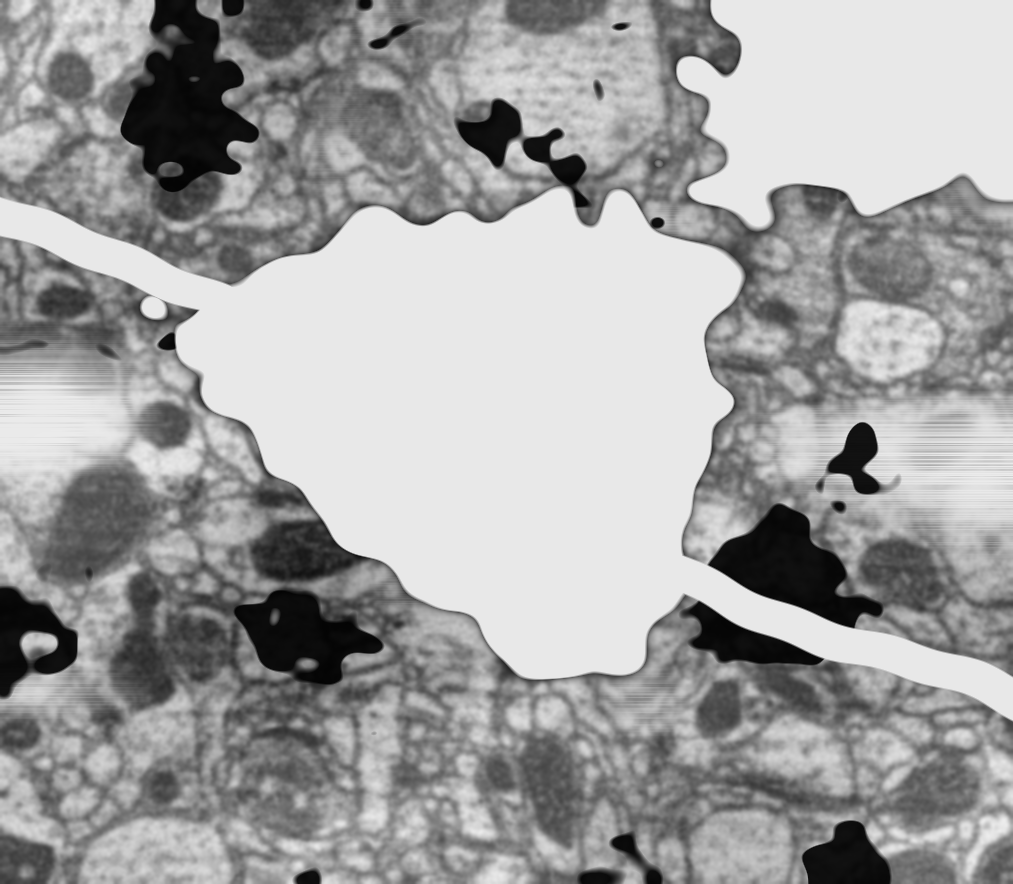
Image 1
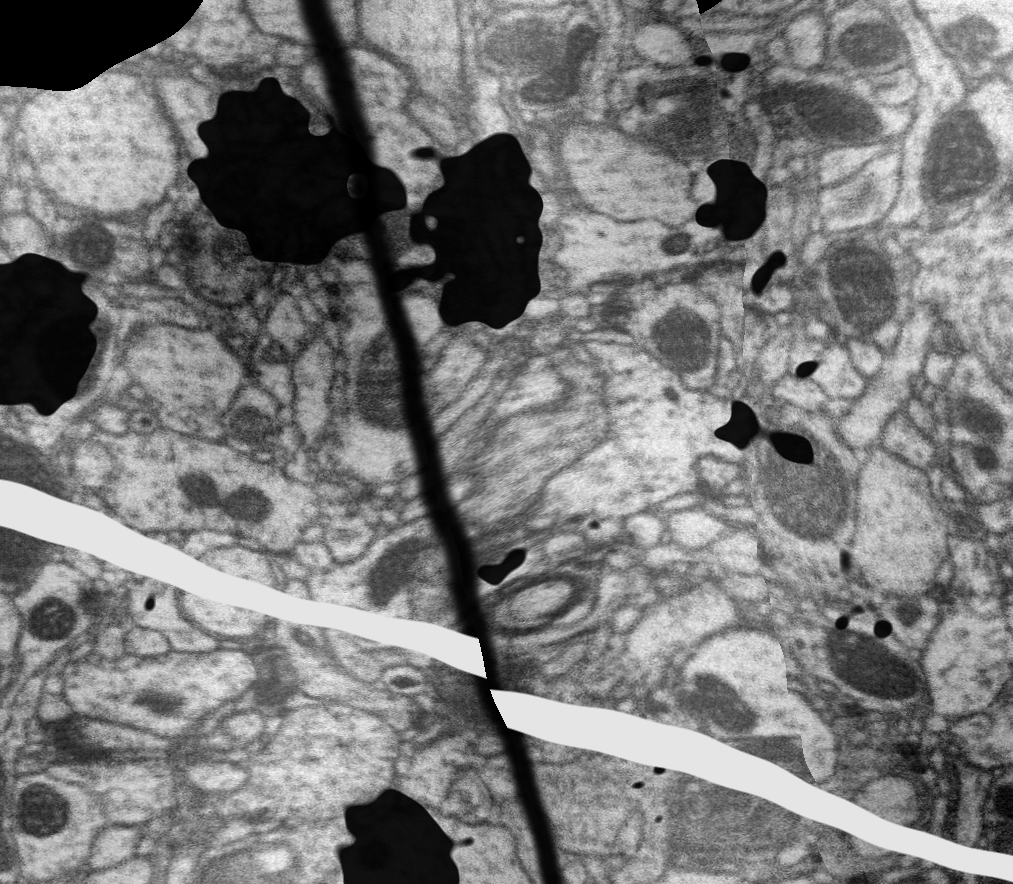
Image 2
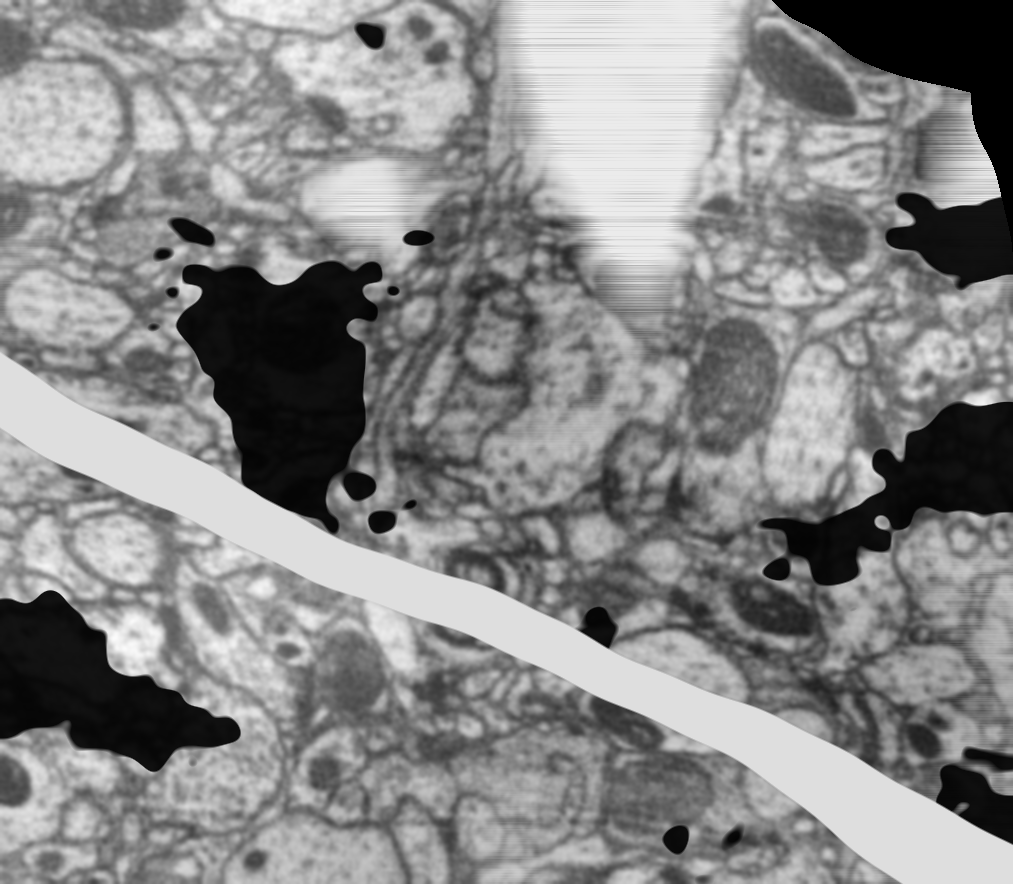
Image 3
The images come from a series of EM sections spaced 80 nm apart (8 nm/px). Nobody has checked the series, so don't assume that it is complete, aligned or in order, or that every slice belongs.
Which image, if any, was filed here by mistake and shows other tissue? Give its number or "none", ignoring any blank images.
none

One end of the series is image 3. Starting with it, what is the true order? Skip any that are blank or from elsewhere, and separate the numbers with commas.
3, 2, 1

